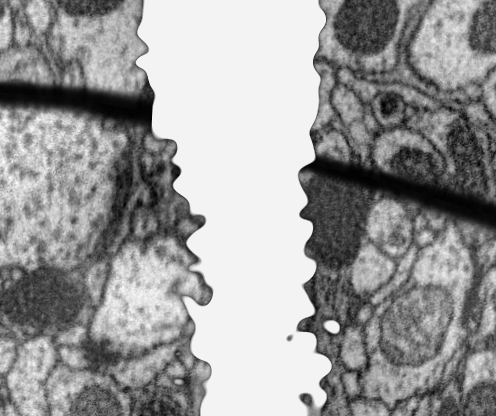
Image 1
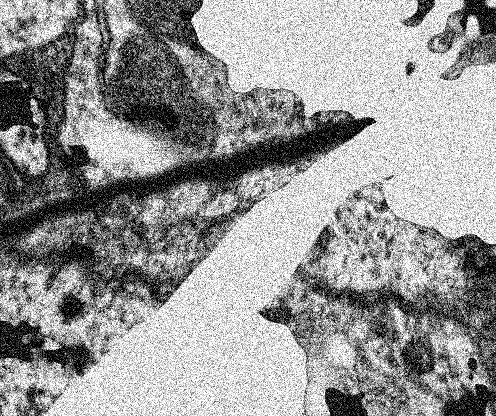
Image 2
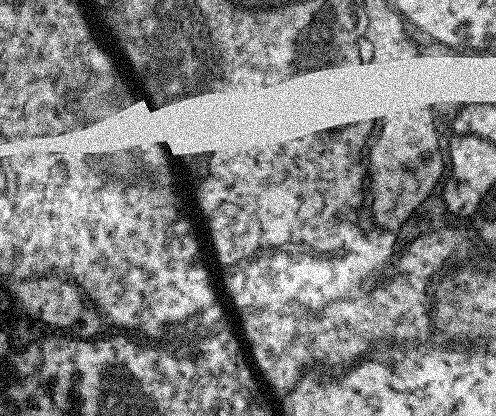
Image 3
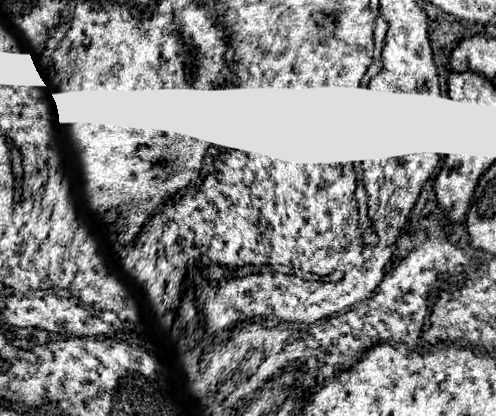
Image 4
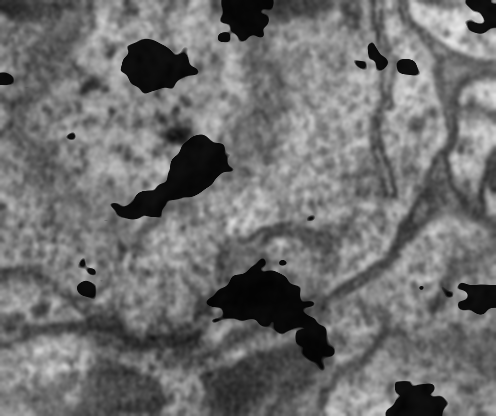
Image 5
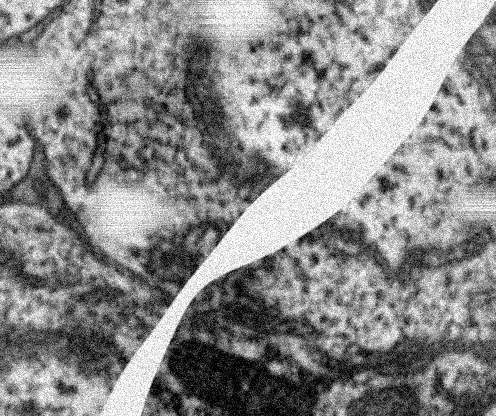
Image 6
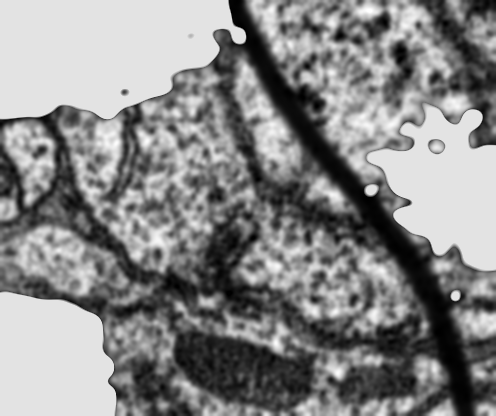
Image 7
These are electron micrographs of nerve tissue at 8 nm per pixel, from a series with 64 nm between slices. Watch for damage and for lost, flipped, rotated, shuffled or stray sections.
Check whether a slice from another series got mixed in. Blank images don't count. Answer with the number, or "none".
1

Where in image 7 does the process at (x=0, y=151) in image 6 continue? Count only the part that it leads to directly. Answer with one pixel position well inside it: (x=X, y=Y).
(x=24, y=141)

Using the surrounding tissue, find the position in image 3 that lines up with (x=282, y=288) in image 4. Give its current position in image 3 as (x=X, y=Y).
(x=279, y=275)

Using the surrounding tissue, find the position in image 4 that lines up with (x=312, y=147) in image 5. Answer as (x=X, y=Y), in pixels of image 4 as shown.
(x=294, y=191)

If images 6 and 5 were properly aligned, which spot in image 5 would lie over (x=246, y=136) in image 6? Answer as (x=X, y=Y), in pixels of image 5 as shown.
(x=233, y=148)

